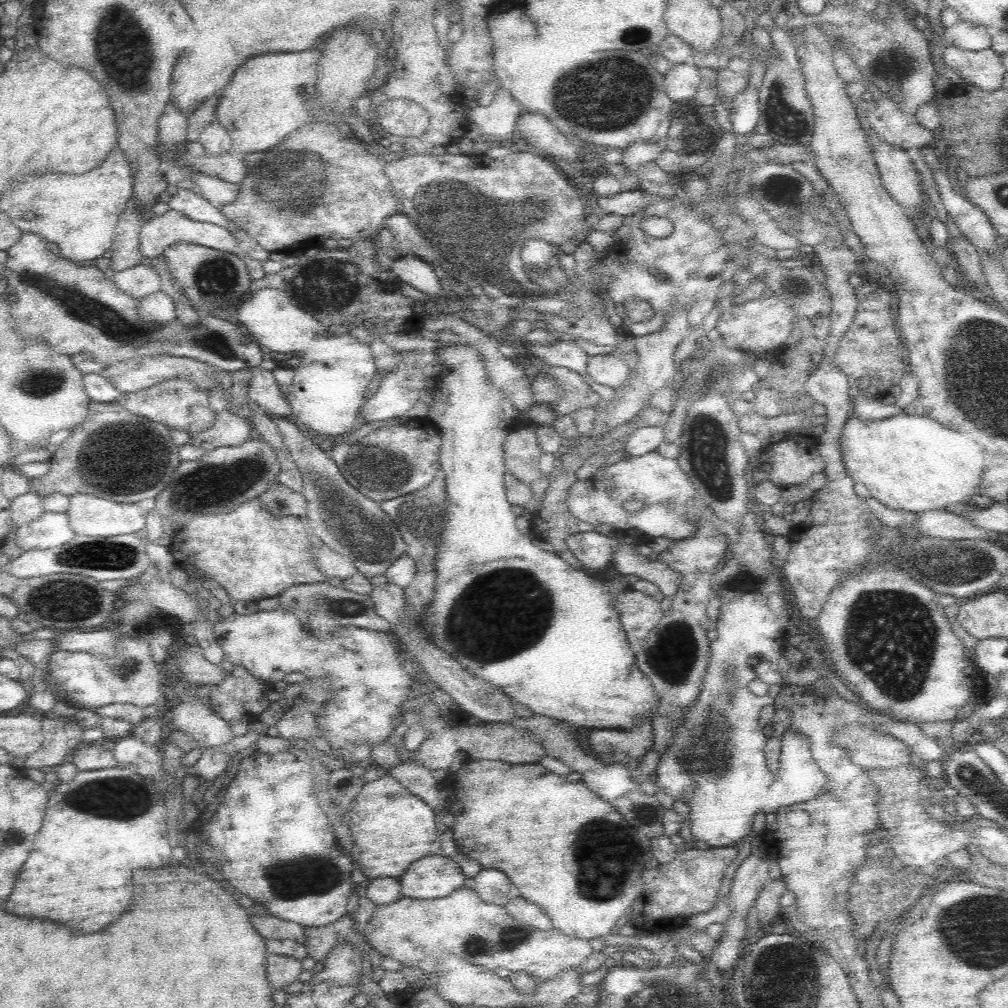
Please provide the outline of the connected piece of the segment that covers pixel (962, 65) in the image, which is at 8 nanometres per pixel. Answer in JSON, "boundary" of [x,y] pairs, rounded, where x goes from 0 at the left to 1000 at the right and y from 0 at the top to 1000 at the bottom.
{"boundary":[[[946,45],[937,48],[938,65],[946,69],[960,84],[974,89],[988,89],[994,86],[999,69],[992,55],[983,47],[974,50],[956,50]]]}

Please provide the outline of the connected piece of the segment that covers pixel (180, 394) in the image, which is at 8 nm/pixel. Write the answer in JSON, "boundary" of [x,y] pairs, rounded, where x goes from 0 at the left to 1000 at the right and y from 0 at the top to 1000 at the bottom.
{"boundary":[[[169,375],[159,381],[136,389],[119,391],[116,398],[128,409],[143,414],[151,419],[165,422],[169,427],[186,429],[189,435],[205,428],[213,418],[213,411],[208,406],[208,391],[197,383],[182,375]]]}

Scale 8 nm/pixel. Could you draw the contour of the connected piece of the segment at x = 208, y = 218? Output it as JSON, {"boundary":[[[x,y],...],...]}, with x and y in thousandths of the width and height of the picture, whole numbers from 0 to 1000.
{"boundary":[[[177,188],[166,202],[171,208],[176,208],[181,213],[194,220],[206,220],[220,226],[226,225],[222,211],[208,203],[200,193],[189,188]]]}

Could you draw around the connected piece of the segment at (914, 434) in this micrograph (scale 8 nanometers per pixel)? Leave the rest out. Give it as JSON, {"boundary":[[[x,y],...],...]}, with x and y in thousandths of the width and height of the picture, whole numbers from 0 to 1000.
{"boundary":[[[896,407],[889,413],[875,417],[855,417],[846,410],[839,415],[833,431],[833,447],[845,476],[854,478],[861,485],[861,491],[887,506],[916,508],[919,506],[948,505],[963,500],[963,493],[974,474],[977,452],[968,438],[960,433],[940,427],[938,423],[919,413],[905,413]]]}

